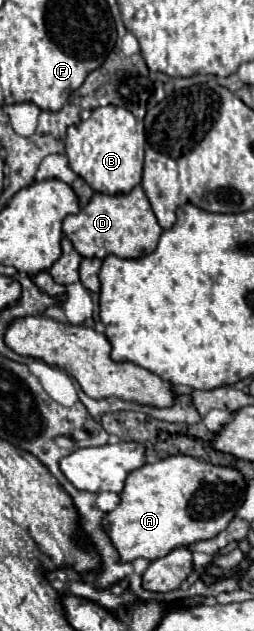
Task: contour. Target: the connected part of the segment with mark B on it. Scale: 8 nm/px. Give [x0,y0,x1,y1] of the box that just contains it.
[66,106,145,194]

